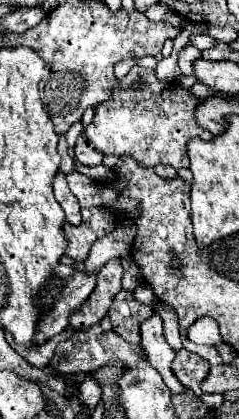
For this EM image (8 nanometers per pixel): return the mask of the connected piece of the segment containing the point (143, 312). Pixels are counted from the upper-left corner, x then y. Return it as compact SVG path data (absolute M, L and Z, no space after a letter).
M121 291L109 309L109 319L113 323L113 329L129 343L139 343L139 325L147 315L151 315L153 309L145 303L139 303L133 297L133 291Z

